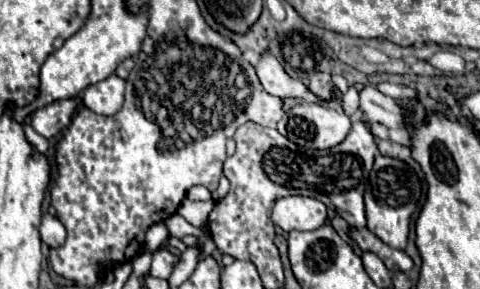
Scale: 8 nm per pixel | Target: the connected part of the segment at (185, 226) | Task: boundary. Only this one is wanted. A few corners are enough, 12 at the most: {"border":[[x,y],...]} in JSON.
{"border":[[179,214],[169,216],[165,226],[171,236],[201,236],[201,228],[191,226]]}

